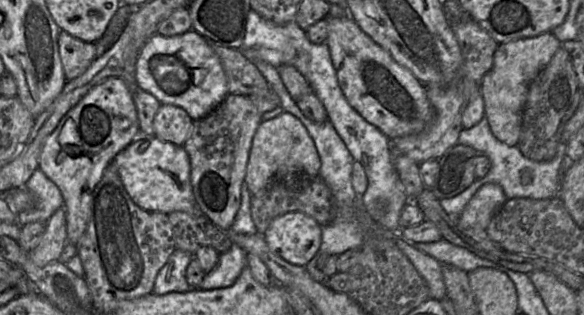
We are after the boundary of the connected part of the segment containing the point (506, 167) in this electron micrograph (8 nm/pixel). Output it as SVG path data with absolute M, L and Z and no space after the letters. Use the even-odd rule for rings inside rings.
M484 115L478 124L460 132L458 144L471 146L486 155L490 159L491 167L483 178L476 179L472 185L459 195L439 200L441 207L448 215L459 216L474 194L482 186L489 183L500 185L507 200L514 198L548 199L559 196L560 167L567 150L565 142L560 141L558 143L556 154L551 160L546 162L533 161L526 158L517 145L509 146L499 141L492 133L489 122ZM521 179L525 185L522 184Z

